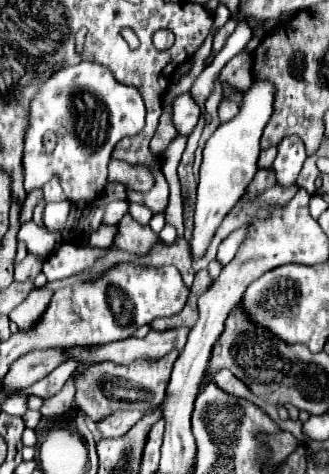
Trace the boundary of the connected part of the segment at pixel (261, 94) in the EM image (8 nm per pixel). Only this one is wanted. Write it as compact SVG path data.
M253 79L253 85L243 91L243 101L239 105L239 113L235 119L219 125L219 129L211 135L203 149L203 163L199 173L197 185L197 209L195 209L195 229L191 237L191 251L193 257L201 257L211 243L215 229L223 221L223 217L235 207L235 203L243 197L247 185L257 173L257 159L259 159L259 139L263 129L271 117L275 99L275 85Z

